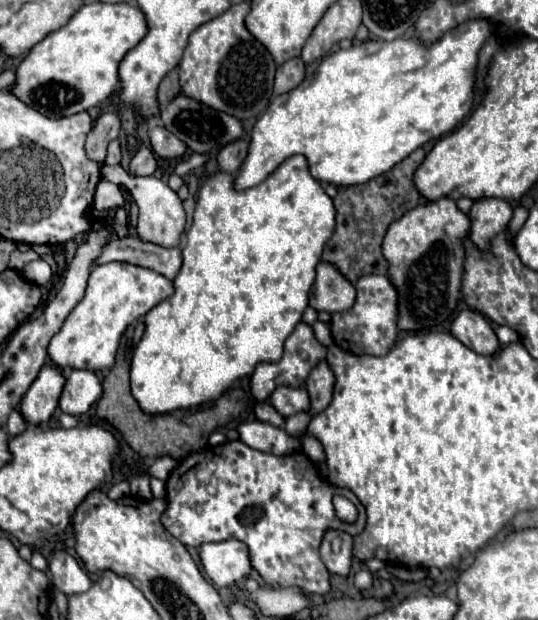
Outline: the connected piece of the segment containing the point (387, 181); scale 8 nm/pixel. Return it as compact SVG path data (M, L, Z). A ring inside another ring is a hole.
M419 148L395 166L395 176L391 168L389 172L369 180L367 184L341 188L333 198L337 210L337 224L333 236L325 244L323 260L335 264L351 284L355 284L359 276L387 272L387 260L381 254L381 242L387 232L387 226L421 202L421 196L413 186L413 172L423 162L423 158L425 152Z

